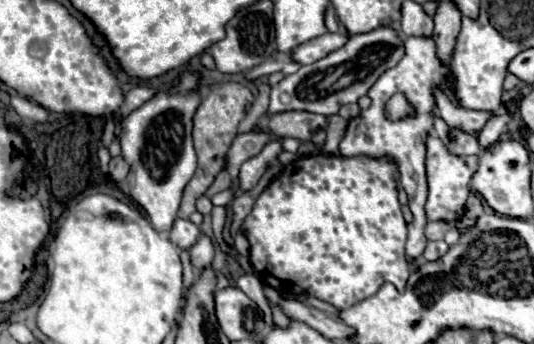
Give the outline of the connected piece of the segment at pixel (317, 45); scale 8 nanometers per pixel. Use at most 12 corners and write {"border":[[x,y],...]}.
{"border":[[323,34],[291,52],[305,66],[325,58],[347,42],[343,34]]}

